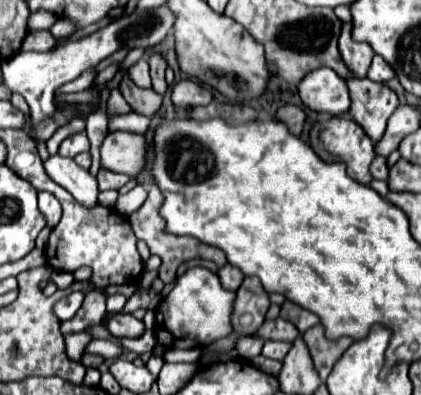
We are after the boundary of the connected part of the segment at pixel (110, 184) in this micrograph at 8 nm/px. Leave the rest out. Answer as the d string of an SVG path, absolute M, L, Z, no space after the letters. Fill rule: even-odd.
M100 169L98 173L98 189L100 191L108 191L108 189L120 189L128 183L128 175L118 175L118 173L112 173L112 171L106 171L106 169Z

